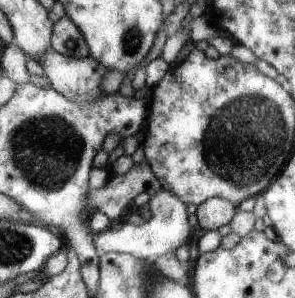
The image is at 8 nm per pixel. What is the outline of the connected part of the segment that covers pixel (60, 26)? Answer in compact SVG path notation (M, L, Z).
M63 16L52 30L51 47L62 56L73 60L85 59L91 56L87 40L82 32L67 16Z

